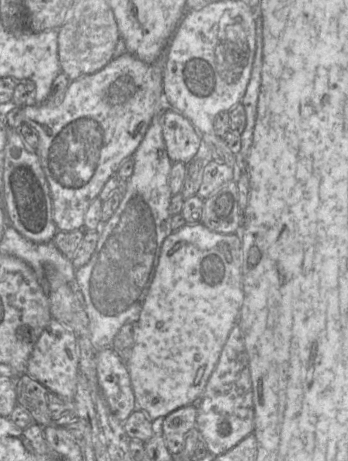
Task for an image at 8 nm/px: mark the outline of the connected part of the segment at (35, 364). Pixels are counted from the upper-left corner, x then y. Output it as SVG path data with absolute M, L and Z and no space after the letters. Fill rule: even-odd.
M52 318L33 347L26 373L61 398L74 400L79 375L76 334L58 320Z

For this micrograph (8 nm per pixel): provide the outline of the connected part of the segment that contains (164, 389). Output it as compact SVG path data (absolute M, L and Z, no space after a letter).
M198 223L185 224L165 238L153 281L135 323L134 346L126 363L136 409L159 422L180 407L190 404L197 407L230 331L238 323L243 300L242 241L238 234L217 233Z

